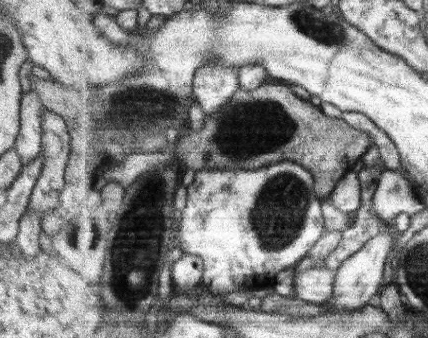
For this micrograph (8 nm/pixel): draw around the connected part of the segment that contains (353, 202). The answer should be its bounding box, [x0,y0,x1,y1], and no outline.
[332,171,364,216]

